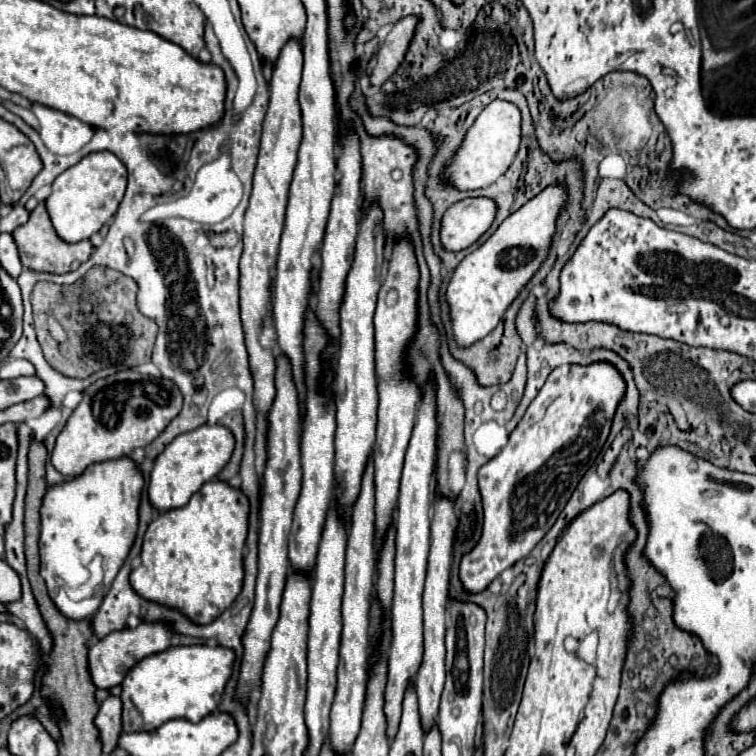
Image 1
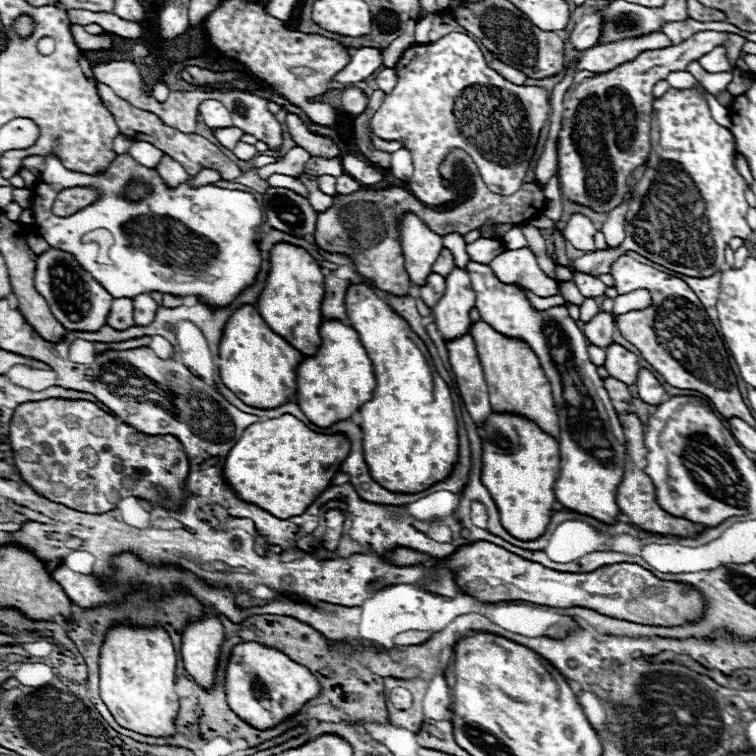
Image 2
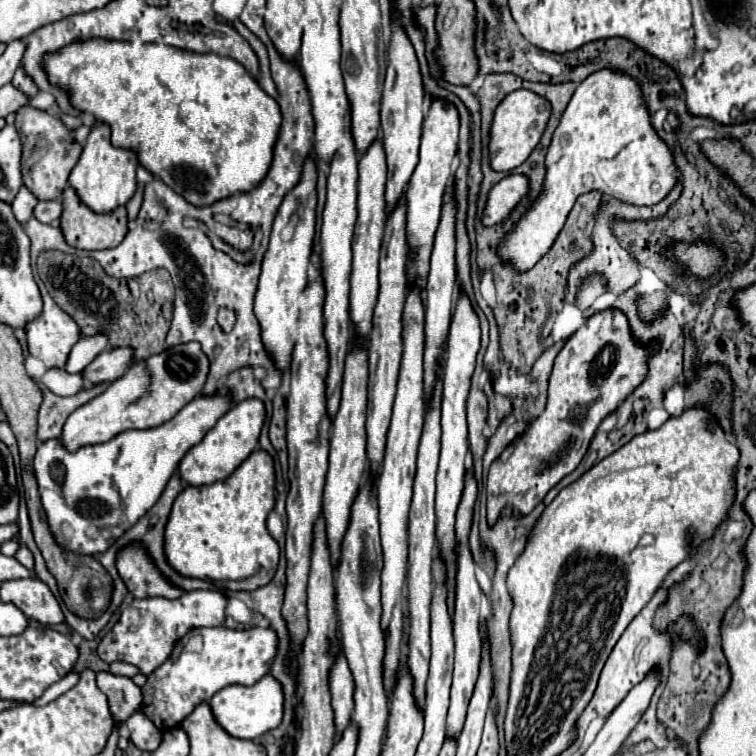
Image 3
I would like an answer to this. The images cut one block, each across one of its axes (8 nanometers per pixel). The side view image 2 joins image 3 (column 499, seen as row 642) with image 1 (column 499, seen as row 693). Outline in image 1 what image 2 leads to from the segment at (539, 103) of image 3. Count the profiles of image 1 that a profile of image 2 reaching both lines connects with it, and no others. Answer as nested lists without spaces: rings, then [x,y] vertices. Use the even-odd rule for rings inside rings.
[[[494,100],[490,102],[472,128],[468,130],[462,148],[456,152],[452,166],[448,168],[448,176],[452,184],[458,190],[476,190],[476,188],[486,188],[496,178],[500,178],[512,164],[516,152],[520,146],[520,112],[516,104],[510,104],[506,100]]]

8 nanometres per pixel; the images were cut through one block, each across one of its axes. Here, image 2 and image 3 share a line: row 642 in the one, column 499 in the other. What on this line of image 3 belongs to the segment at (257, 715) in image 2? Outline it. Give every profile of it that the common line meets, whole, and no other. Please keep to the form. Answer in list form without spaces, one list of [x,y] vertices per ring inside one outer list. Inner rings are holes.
[[[608,68],[594,72],[576,88],[552,136],[552,144],[546,154],[546,178],[540,196],[522,214],[522,218],[514,224],[514,228],[500,240],[496,252],[500,260],[510,264],[516,272],[528,272],[542,256],[546,256],[546,252],[550,252],[550,244],[554,244],[558,232],[564,228],[564,222],[578,196],[598,190],[604,196],[612,196],[628,204],[650,206],[650,204],[658,204],[674,188],[676,184],[674,174],[676,174],[676,166],[672,154],[650,124],[650,114],[644,106],[638,82],[626,74],[618,74]]]

